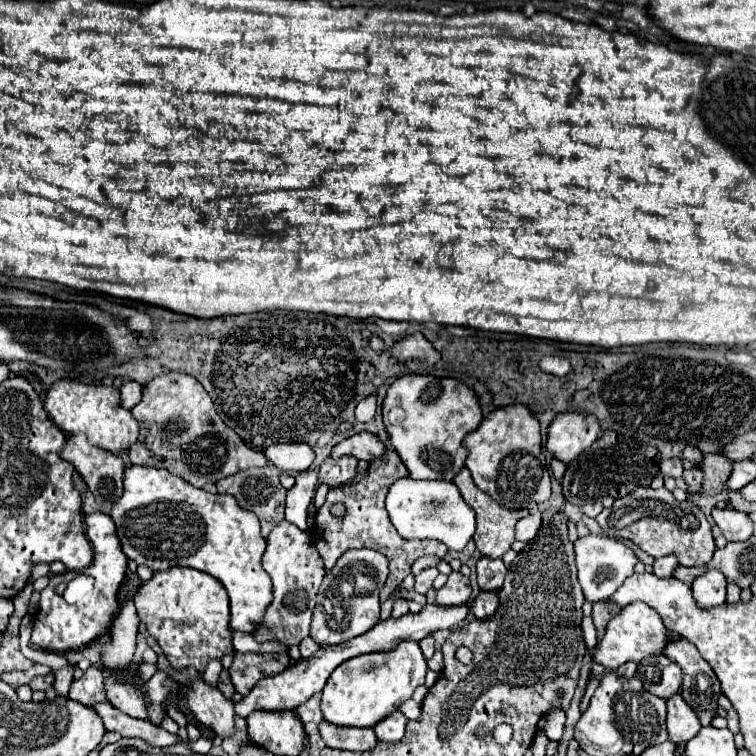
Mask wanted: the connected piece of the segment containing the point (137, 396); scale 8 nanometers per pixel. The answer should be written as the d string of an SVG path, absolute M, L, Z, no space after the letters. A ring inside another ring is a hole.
M125 381L121 387L121 405L125 409L133 409L141 401L141 385L135 381Z

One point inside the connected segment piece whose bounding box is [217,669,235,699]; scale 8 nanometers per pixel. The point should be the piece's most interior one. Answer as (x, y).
(225, 686)

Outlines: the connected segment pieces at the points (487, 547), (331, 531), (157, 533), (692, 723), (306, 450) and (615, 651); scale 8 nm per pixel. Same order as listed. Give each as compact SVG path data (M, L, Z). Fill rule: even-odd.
M465 467L457 473L457 477L453 479L453 483L459 487L461 497L465 499L465 503L477 513L477 531L475 531L475 535L473 535L473 541L475 541L475 545L477 545L477 551L479 551L481 555L485 555L485 557L491 557L491 559L497 559L497 557L505 555L505 553L511 549L513 541L515 541L515 523L517 523L517 519L525 517L529 511L525 511L525 509L521 509L521 511L511 511L511 509L505 509L505 507L497 505L487 493L479 491L479 489L475 487L475 483L473 483L473 479L471 479L471 473L469 473L469 469L465 469Z
M389 449L389 453L377 461L371 461L367 475L359 481L359 483L345 483L339 487L331 487L327 493L327 501L325 505L319 509L317 513L317 529L315 529L315 547L319 551L319 555L325 561L325 567L331 569L337 561L337 557L349 549L349 547L369 547L375 549L379 553L383 553L389 559L389 581L385 583L385 589L381 589L381 603L385 603L393 591L397 591L397 587L403 583L403 579L411 573L411 565L423 557L423 555L435 555L439 559L445 557L447 547L441 545L439 541L407 541L403 539L397 529L393 529L393 523L385 511L385 495L389 485L393 485L399 477L409 475L405 465L401 463L401 457L397 457L397 453L393 449ZM335 503L343 503L345 505L345 515L343 517L335 517L331 513L331 507Z
M133 465L125 469L123 483L125 483L123 495L119 501L113 503L113 511L111 511L111 517L117 525L117 535L119 535L123 553L135 563L139 565L143 563L153 571L165 571L177 565L187 565L213 575L223 583L223 587L229 593L231 629L253 633L255 625L261 623L265 607L273 599L271 579L261 567L261 555L265 553L267 541L261 537L261 523L257 515L239 507L235 497L207 493L205 489L197 489L187 481L183 481L181 477L167 473L165 469Z
M677 695L667 701L667 731L669 741L675 745L683 745L693 739L701 729L701 723L693 709Z
M277 443L269 445L263 453L275 467L279 467L285 473L307 471L315 459L313 449L305 443Z
M633 603L621 609L621 613L609 621L603 639L595 647L595 661L607 669L617 669L627 661L639 663L649 655L661 655L667 643L669 631L665 627L665 621L657 615L657 611L645 603Z

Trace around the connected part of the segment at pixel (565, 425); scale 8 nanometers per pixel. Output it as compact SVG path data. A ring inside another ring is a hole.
M561 413L547 431L547 451L569 465L597 441L599 433L601 429L595 415Z

